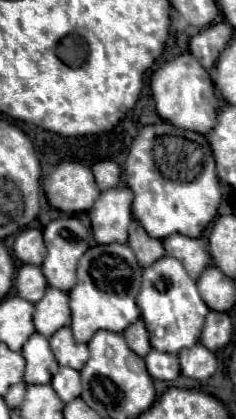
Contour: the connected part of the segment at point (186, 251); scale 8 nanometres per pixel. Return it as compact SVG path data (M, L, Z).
M172 234L162 240L166 256L172 256L184 264L192 280L198 280L202 270L210 264L210 254L202 238L188 238L182 234Z

